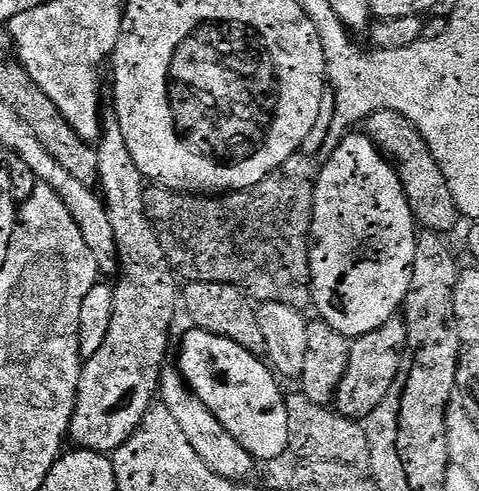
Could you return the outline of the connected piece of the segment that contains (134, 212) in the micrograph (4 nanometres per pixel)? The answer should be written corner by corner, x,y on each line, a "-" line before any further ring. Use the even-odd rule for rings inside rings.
113,112
102,115
101,137
97,142
97,149
101,197
107,203
109,224
113,224
113,236
119,249
117,266
123,269
123,279
113,286
115,296
113,318
109,320
109,332
105,335
105,344
101,344
101,348
97,348
97,352
93,352
93,356
84,361
83,371
79,373
79,391
75,397
75,411
71,417
69,434
73,442
75,438
76,447
110,455
133,436
145,412
156,401
159,393
159,374
163,371
165,365
163,357
167,354
167,333
171,330
175,310
177,314
177,286
175,290
177,278
171,271
165,252
161,252
157,232
147,219
143,203
145,179
137,164
133,164
133,156
121,132
119,117

